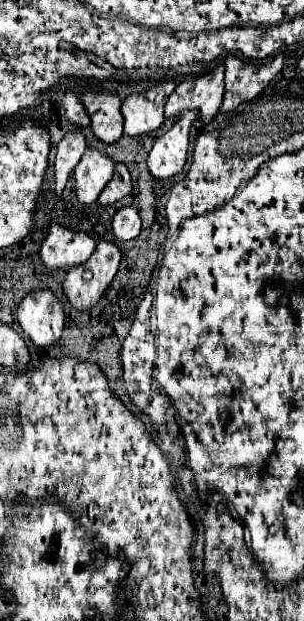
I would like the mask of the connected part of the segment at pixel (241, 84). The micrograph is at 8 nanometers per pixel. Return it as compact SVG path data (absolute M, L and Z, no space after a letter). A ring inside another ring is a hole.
M228 55L224 61L226 67L226 93L224 103L220 107L222 113L236 109L240 103L254 99L266 85L274 79L274 75L282 69L282 55L266 63L244 63L242 59Z

